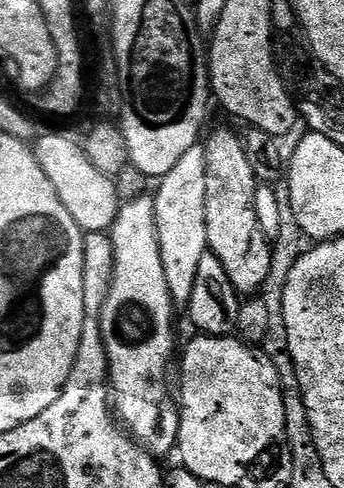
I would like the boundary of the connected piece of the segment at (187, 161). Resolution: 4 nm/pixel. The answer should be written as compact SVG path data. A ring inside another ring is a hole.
M198 144L183 152L179 164L171 168L156 183L157 194L153 198L155 204L155 220L159 232L159 250L163 256L163 272L167 275L167 288L171 288L174 303L187 304L191 300L191 292L195 288L195 272L199 272L199 260L207 253L207 156L204 145Z

